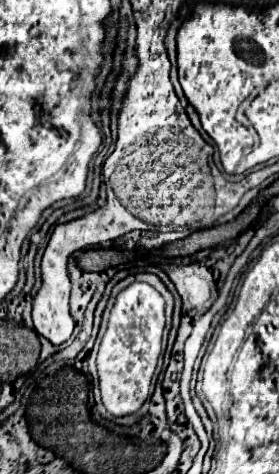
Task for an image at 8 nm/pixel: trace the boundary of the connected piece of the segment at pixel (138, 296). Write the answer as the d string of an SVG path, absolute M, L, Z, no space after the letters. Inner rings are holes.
M134 282L118 294L96 358L102 404L112 416L130 416L150 398L152 376L162 346L162 330L164 300L150 284Z

